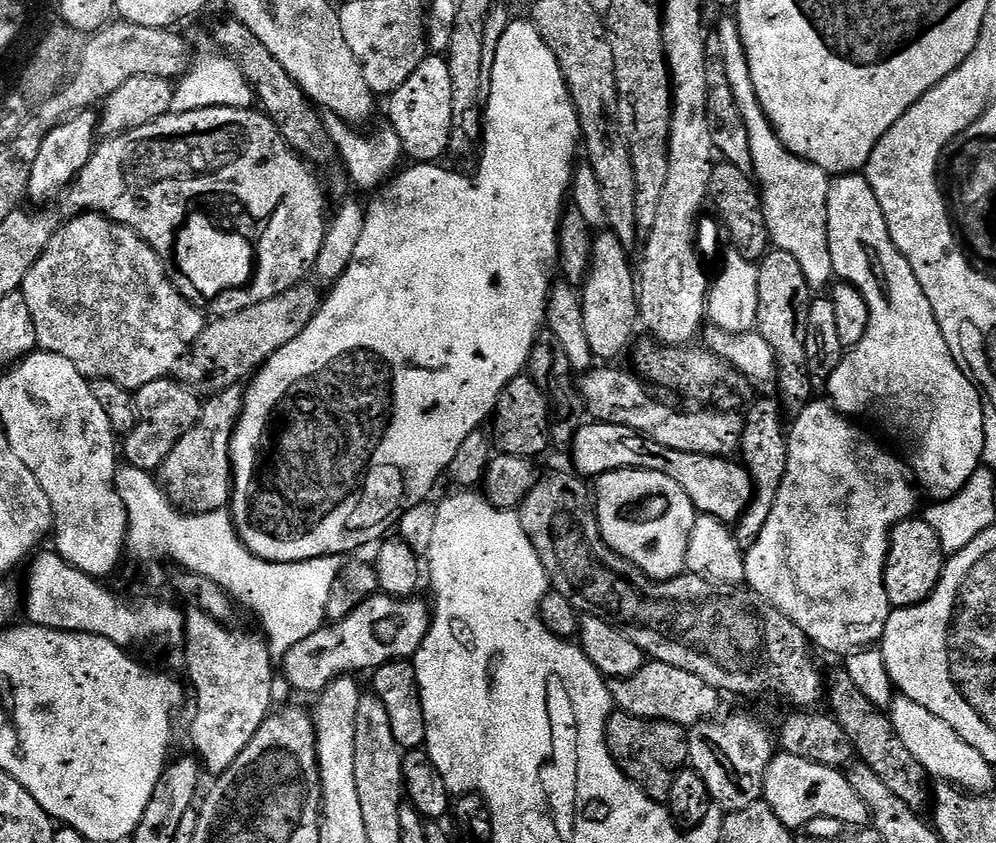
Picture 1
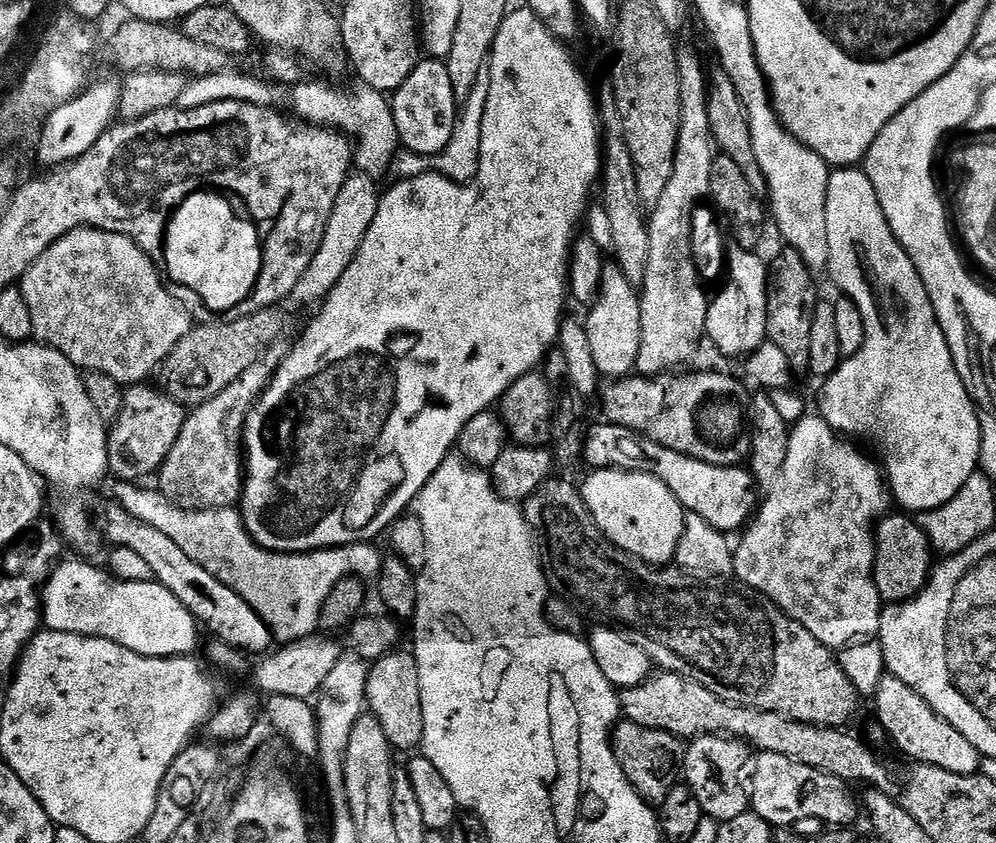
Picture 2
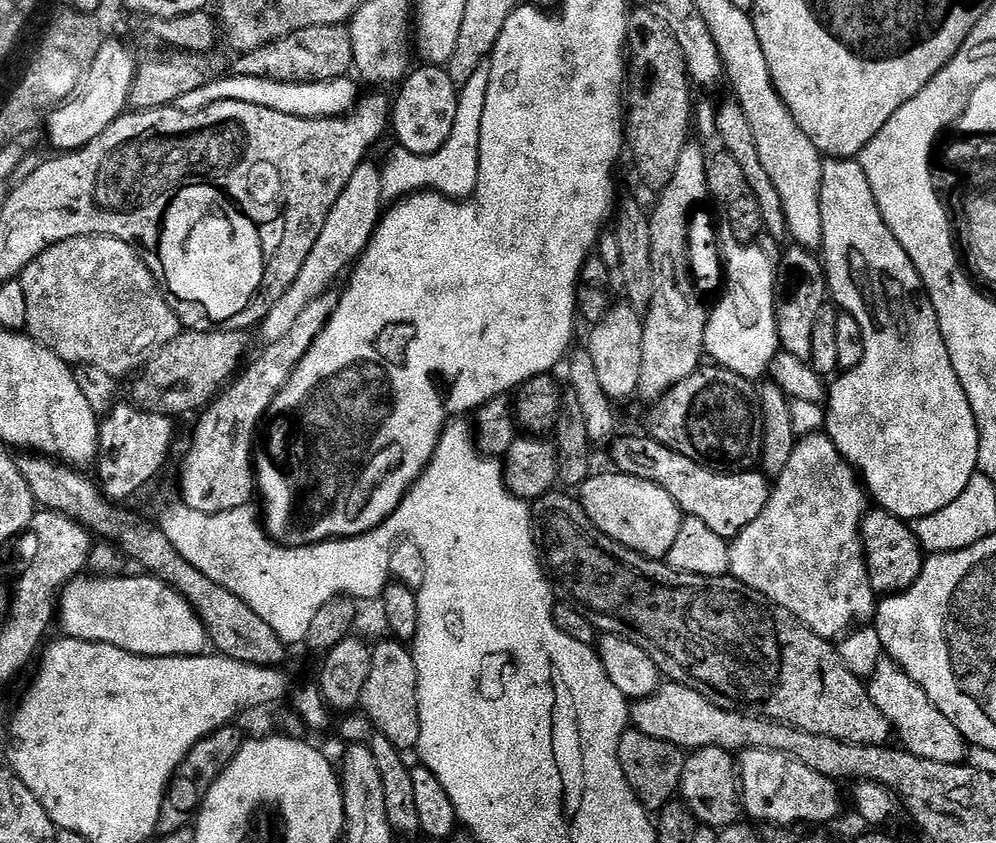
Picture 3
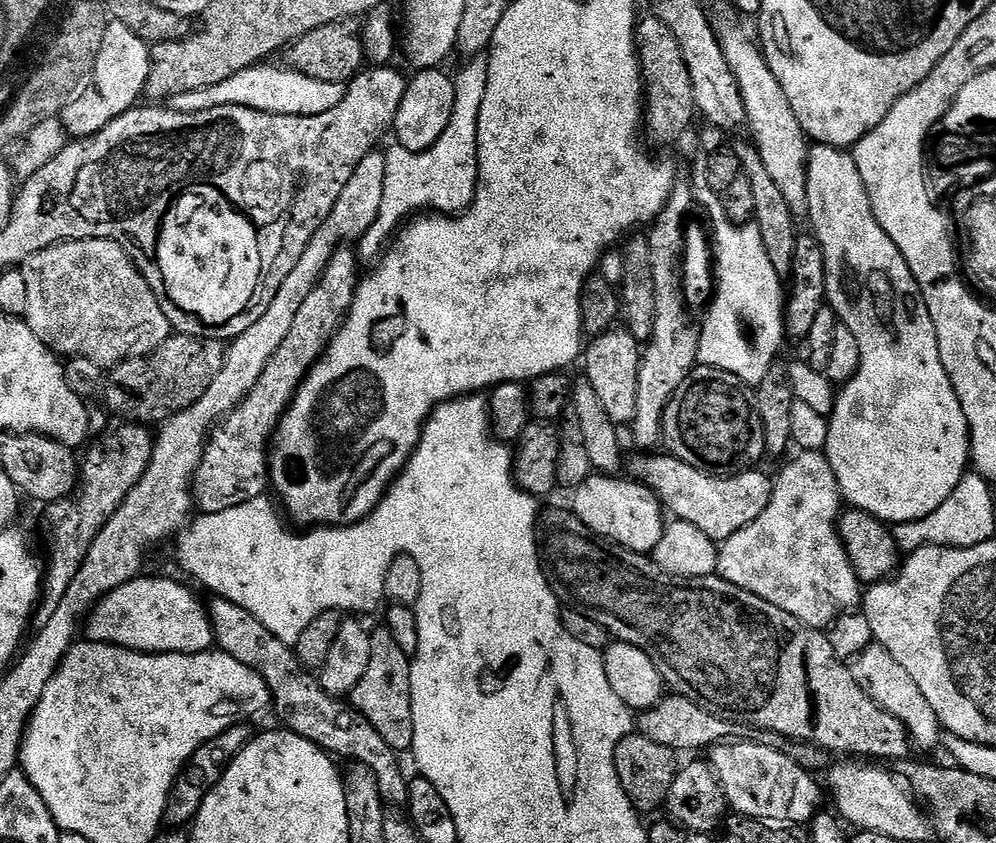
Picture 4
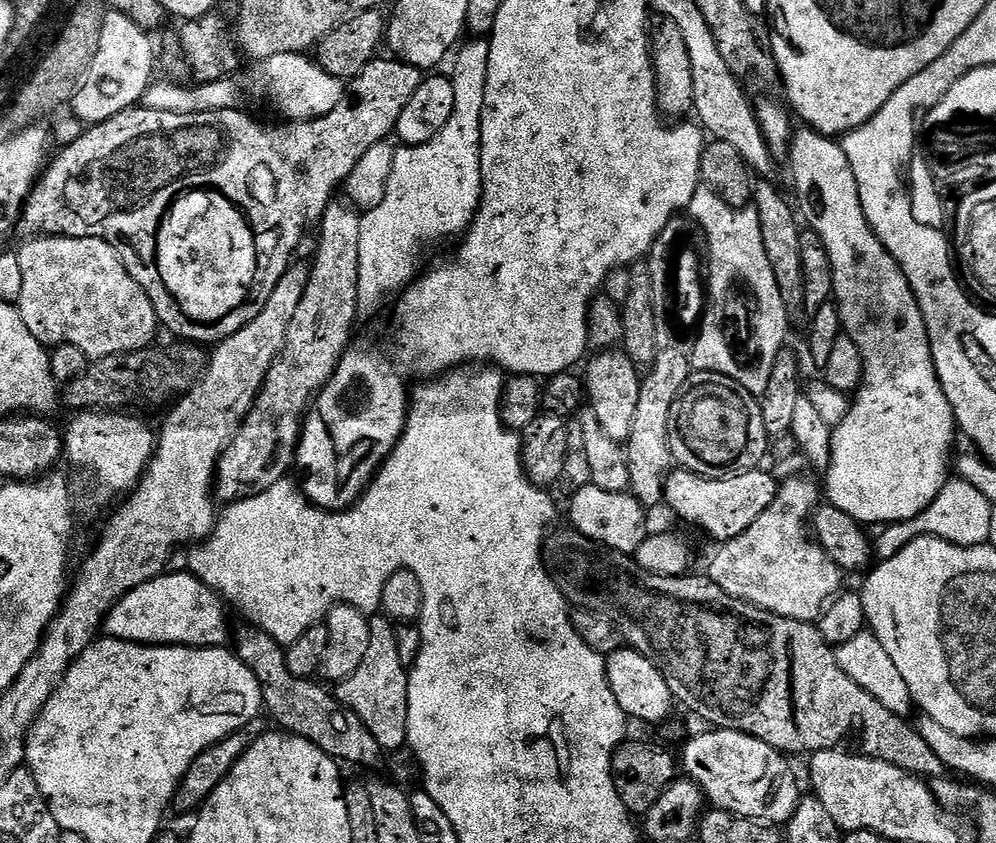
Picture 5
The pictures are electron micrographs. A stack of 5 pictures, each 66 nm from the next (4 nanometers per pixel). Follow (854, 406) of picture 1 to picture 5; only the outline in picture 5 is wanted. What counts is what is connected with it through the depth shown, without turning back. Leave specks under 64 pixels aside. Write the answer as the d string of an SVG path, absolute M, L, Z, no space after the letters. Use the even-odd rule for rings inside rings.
M800 126L792 133L792 143L788 146L788 155L786 163L792 167L792 180L796 183L796 196L800 199L798 203L798 212L802 217L803 223L811 231L817 232L826 242L826 254L830 254L830 266L832 267L832 295L843 331L858 346L858 350L864 359L864 377L860 380L860 386L856 389L848 405L846 418L836 428L832 429L832 455L826 467L828 473L828 488L826 484L826 496L830 499L831 507L842 510L850 518L854 518L858 523L865 526L871 524L880 524L887 526L896 523L904 523L908 519L914 519L915 516L922 514L931 506L931 503L938 498L940 491L950 481L948 468L950 472L950 461L953 459L954 451L952 447L956 444L958 429L956 426L956 415L950 406L950 402L942 390L942 382L936 373L934 358L930 348L930 338L922 310L918 306L918 298L906 278L906 274L898 266L898 262L882 246L878 234L873 232L870 222L866 218L866 210L862 210L862 198L858 194L858 178L854 178L854 170L850 166L850 158L846 158L843 143L837 142L833 137L823 136L821 132L815 132L813 128Z

